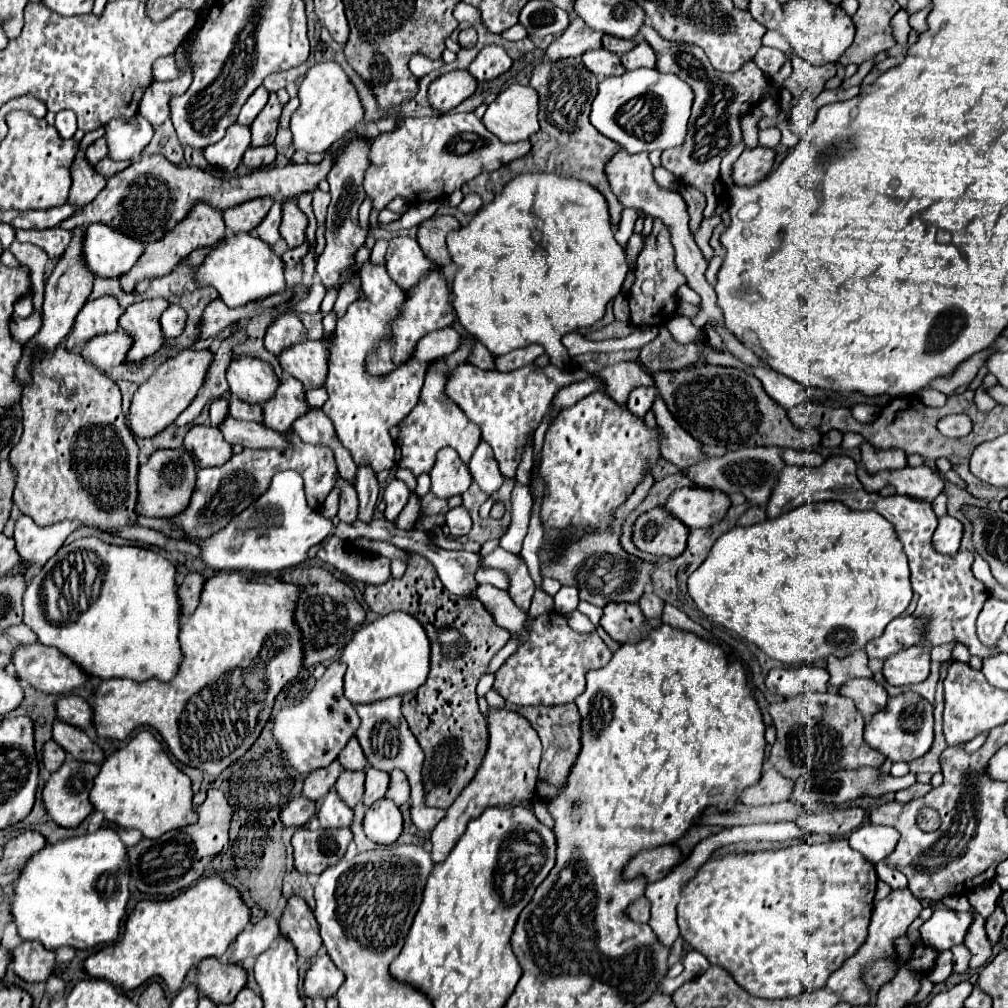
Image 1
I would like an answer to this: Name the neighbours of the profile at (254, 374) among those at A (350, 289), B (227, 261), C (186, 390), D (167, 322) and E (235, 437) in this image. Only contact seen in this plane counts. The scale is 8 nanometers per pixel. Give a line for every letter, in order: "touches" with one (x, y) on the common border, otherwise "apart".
A: apart
B: apart
C: apart
D: apart
E: apart

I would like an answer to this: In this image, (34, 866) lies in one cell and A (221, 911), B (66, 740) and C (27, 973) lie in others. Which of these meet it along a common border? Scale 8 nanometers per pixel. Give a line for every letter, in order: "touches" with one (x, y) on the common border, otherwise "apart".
A: touches (109, 942)
B: apart
C: touches (41, 943)

